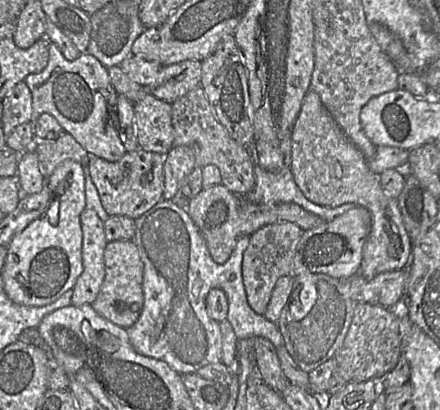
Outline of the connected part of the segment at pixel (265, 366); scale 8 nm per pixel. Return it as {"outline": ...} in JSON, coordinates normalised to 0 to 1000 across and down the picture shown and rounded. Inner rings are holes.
{"outline":[[[577,822],[573,841],[577,878],[595,929],[639,959],[659,932],[639,900],[627,846],[598,822]]]}

